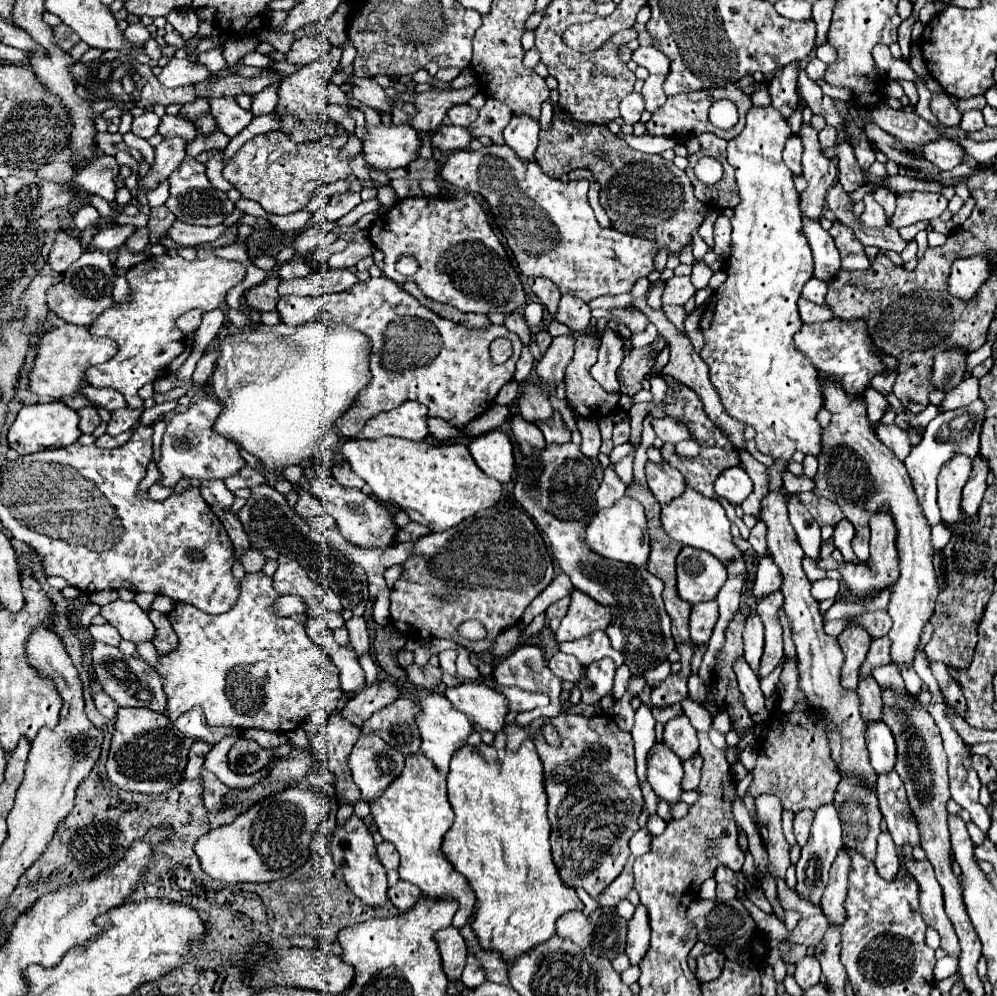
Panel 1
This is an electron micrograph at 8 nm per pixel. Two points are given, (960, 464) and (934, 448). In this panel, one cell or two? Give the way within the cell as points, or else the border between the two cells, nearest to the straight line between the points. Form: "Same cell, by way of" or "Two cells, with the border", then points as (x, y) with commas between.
Two cells, with the border (942, 522), (940, 509), (937, 505), (938, 487), (936, 482), (939, 471), (955, 455), (968, 455), (973, 459)

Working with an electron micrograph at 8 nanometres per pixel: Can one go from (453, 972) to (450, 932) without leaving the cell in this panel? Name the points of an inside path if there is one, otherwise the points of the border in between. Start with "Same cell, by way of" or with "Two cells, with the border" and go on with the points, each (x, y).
Same cell, by way of (450, 953)

